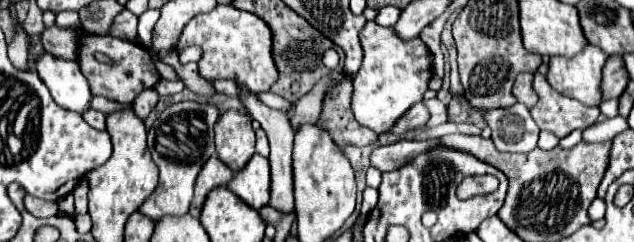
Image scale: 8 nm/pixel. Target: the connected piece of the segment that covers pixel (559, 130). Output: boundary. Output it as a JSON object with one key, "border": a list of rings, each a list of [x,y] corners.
{"border":[[[535,74],[535,90],[539,100],[531,108],[531,116],[541,130],[549,130],[557,138],[565,138],[573,130],[585,130],[597,122],[597,108],[591,110],[581,102],[559,94],[541,74]]]}

